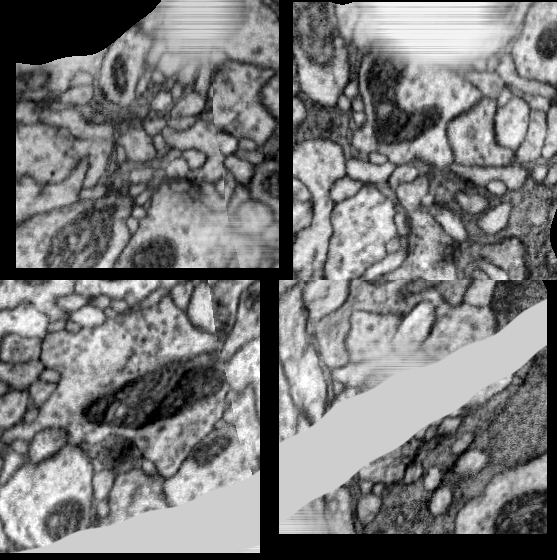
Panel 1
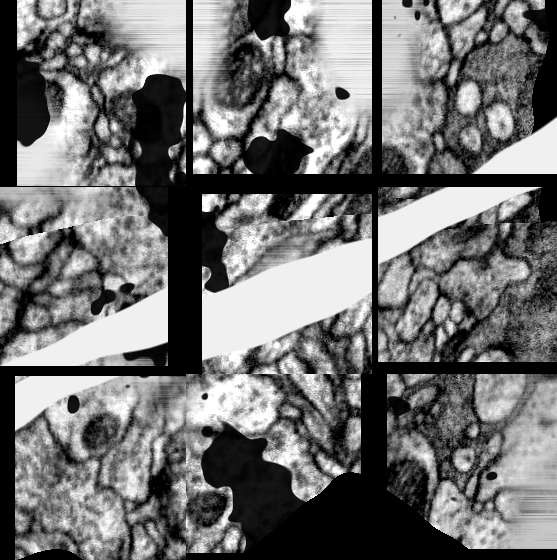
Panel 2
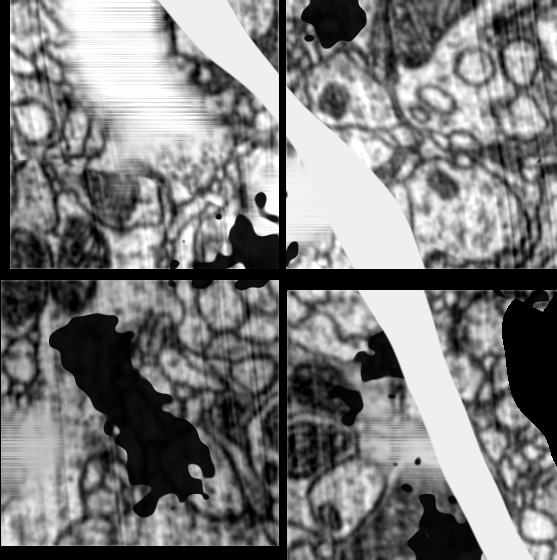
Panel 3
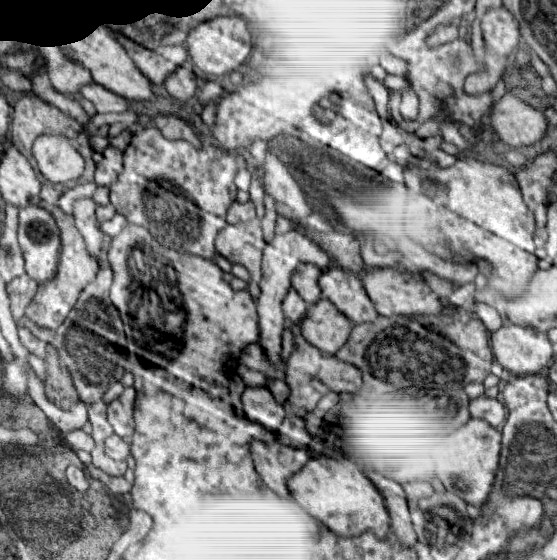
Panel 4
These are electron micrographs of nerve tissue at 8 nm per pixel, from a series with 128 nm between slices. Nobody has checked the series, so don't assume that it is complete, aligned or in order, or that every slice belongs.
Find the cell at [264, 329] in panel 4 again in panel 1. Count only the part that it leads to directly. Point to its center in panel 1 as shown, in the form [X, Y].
[178, 241]

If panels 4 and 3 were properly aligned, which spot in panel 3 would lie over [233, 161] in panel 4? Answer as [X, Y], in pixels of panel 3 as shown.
[212, 147]

